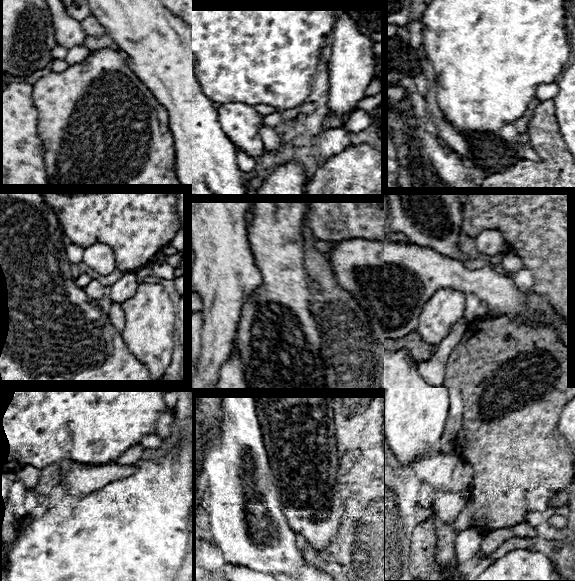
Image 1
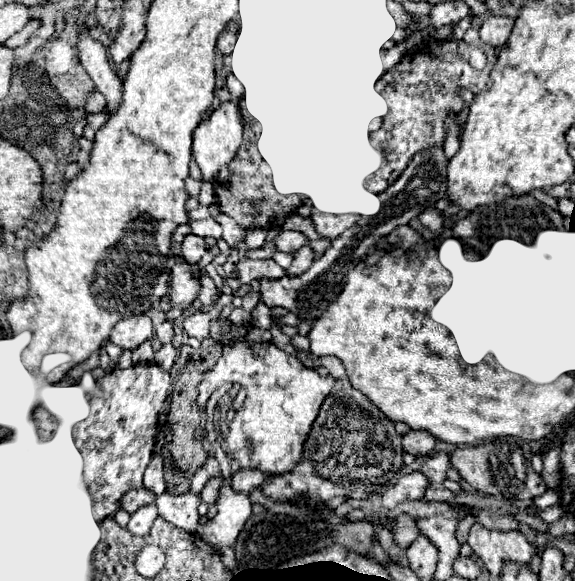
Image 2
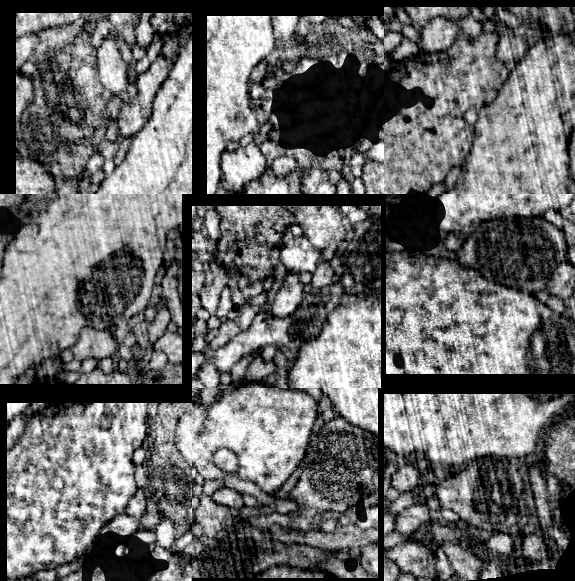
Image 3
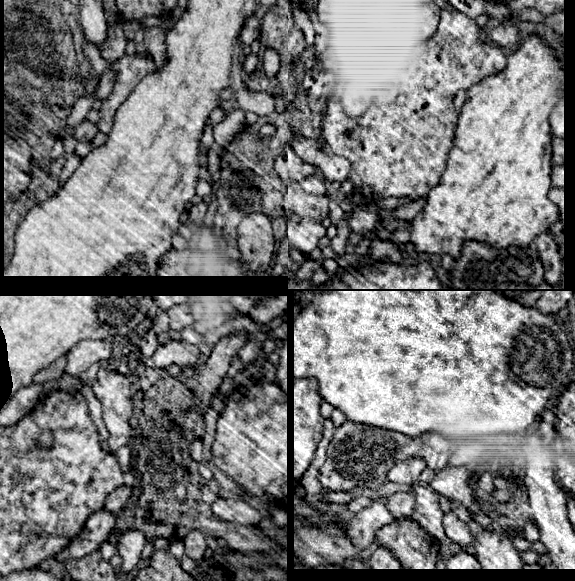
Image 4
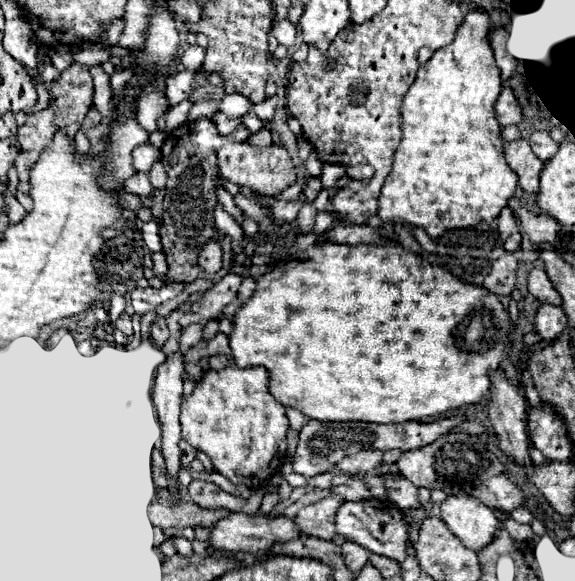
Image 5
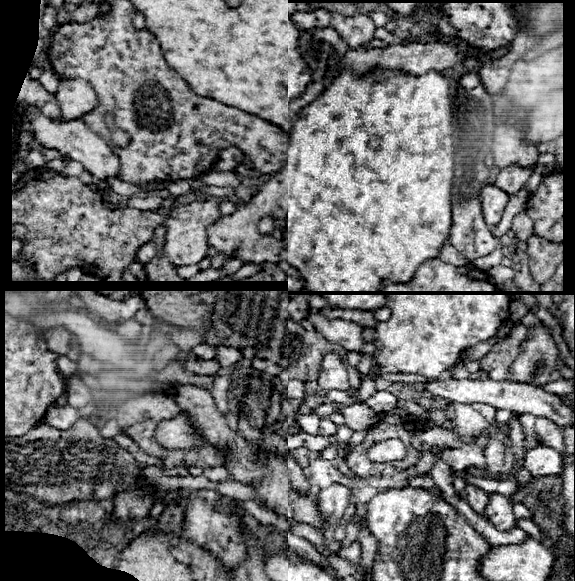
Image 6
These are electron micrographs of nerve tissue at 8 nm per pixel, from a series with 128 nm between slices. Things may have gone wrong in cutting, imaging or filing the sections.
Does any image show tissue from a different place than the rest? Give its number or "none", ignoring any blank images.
1

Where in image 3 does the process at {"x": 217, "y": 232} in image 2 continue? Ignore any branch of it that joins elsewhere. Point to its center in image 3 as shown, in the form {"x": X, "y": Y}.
{"x": 198, "y": 243}

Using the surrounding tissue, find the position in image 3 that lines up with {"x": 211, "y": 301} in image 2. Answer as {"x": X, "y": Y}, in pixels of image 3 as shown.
{"x": 198, "y": 332}

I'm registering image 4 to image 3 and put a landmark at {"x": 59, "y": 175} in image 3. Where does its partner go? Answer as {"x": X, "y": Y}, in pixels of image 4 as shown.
{"x": 47, "y": 148}

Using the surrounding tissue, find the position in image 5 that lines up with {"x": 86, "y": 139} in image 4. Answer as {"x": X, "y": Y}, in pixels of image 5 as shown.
{"x": 26, "y": 147}

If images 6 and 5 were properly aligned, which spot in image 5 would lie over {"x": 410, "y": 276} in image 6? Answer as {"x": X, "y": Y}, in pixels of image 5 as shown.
{"x": 264, "y": 399}

